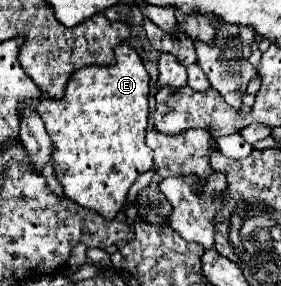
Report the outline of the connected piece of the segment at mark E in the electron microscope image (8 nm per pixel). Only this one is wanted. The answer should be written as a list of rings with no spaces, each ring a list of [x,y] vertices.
[[[119,44],[113,66],[91,66],[75,72],[63,100],[43,96],[39,116],[53,142],[51,162],[65,196],[113,220],[137,176],[153,166],[153,152],[145,144],[149,74],[139,54],[131,46]]]

